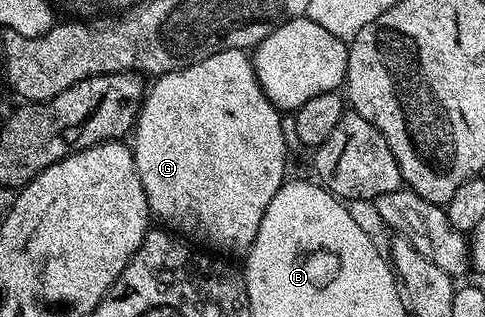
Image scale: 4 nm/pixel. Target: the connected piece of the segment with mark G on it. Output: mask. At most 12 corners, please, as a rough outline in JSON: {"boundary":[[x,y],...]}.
{"boundary":[[243,50],[162,74],[132,130],[151,214],[249,253],[283,114]]}

